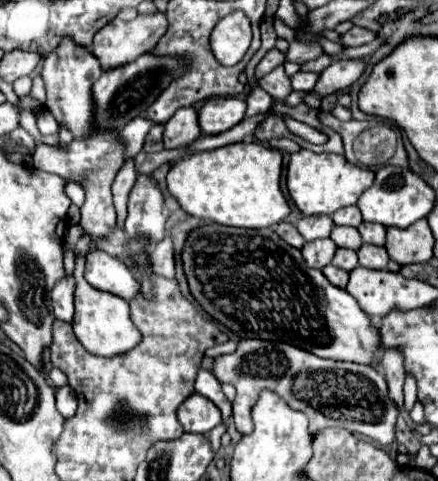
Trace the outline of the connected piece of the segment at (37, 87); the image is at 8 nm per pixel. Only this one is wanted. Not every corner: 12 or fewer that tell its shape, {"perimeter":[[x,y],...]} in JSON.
{"perimeter":[[41,76],[32,80],[30,96],[44,104],[45,86]]}

